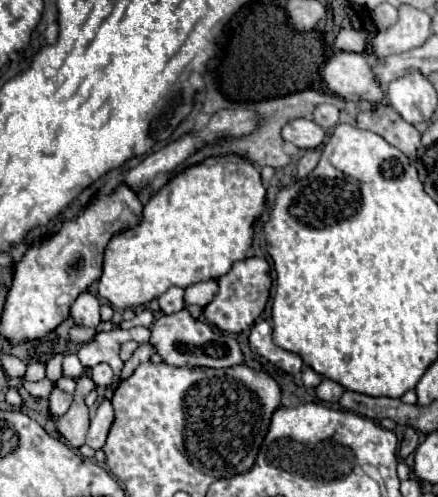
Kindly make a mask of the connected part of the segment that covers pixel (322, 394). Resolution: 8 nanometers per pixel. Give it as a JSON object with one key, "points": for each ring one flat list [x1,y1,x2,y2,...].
{"points":[[323,378,321,384,317,386,317,398,323,400,323,402,333,402,335,404,341,398,343,392,345,392,345,388,341,384,337,384,333,380,327,380,327,378]]}

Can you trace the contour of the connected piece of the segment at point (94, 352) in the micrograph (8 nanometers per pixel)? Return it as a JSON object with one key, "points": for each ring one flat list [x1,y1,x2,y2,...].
{"points":[[143,326,129,328,129,330,115,328,111,332,99,332,99,334,95,334,95,338,91,342,87,342,79,348,79,360,87,368,93,368,99,362,107,362,115,374,113,386,117,386,117,380,119,380,117,374,121,374,121,368,123,368,123,360,119,358,119,346,127,340,149,342,149,338,151,338,151,330,143,328]]}

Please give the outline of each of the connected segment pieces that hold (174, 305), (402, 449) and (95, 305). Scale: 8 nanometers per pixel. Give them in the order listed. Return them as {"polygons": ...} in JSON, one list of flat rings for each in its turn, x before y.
{"polygons":[[[171,286,161,298,159,298,159,306,165,314,175,314,179,310,185,308,185,290]],[[409,426,409,428,405,430,405,436,403,436,401,444,399,444,399,456,405,460,405,458,417,448,417,444,419,444,419,432]],[[89,292,79,294,79,298,71,306,71,318,79,326,95,328,101,322,101,318,99,318,99,300,95,296,91,296]]]}

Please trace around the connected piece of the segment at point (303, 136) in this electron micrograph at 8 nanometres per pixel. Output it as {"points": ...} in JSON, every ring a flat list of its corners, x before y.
{"points":[[295,118,287,122,281,130,283,140,293,142,301,150,313,150,319,148,325,142,325,132,321,126,317,126,309,118]]}

